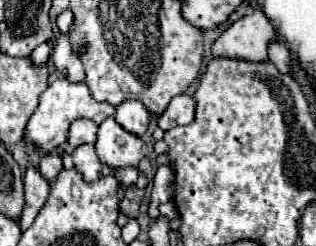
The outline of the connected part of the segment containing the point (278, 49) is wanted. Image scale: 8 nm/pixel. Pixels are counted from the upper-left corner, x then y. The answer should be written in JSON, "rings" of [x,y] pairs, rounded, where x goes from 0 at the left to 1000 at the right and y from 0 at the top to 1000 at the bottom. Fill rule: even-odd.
{"rings":[[[864,163],[864,171],[851,171],[851,244],[877,268],[877,285],[883,285],[889,301],[915,293],[921,236],[915,236],[915,203],[908,203],[908,187],[902,187],[889,163]]]}

